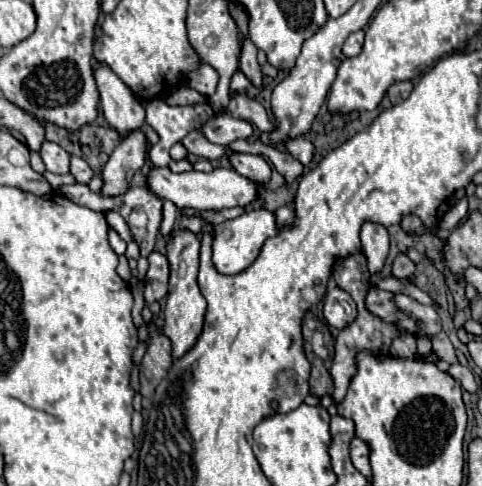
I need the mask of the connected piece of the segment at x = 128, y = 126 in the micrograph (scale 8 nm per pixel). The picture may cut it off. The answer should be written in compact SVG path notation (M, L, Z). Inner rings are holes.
M103 62L93 64L93 78L105 122L121 134L141 128L145 122L145 106L129 86L125 86L125 82Z

